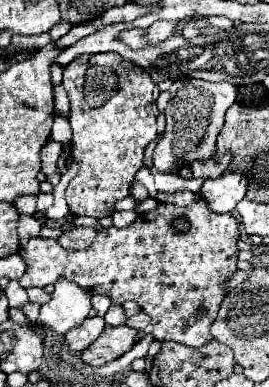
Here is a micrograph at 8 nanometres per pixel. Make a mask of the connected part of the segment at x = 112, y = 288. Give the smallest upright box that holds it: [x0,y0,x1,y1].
[19,196,239,346]

